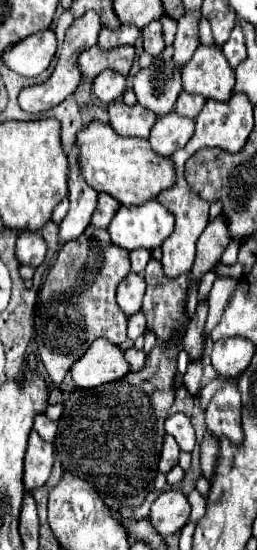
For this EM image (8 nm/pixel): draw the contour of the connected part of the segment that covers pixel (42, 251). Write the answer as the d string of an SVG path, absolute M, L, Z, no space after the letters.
M22 232L16 242L16 258L20 266L38 268L46 256L46 242L40 232Z

